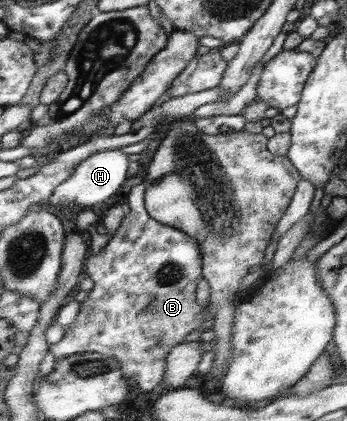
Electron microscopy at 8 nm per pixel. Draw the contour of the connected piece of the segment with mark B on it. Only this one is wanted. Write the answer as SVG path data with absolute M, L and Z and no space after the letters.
M145 184L132 186L126 202L130 213L124 215L122 225L110 236L105 248L98 254L86 255L84 270L88 272L88 298L80 303L78 319L65 328L64 338L49 347L56 359L74 353L96 353L119 362L122 374L134 380L142 393L152 392L165 376L166 357L172 347L204 322L203 307L196 303L196 281L200 277L202 257L198 241L174 226L159 222L148 214L144 202Z

